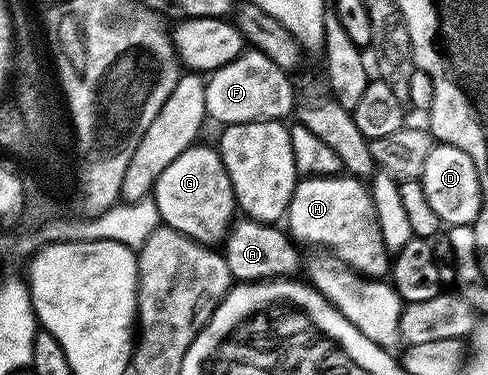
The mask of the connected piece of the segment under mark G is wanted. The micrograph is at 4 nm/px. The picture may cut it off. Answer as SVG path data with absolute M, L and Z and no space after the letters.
M205 142L187 148L156 179L154 199L161 221L200 244L216 246L228 235L238 216L234 186L219 151Z

